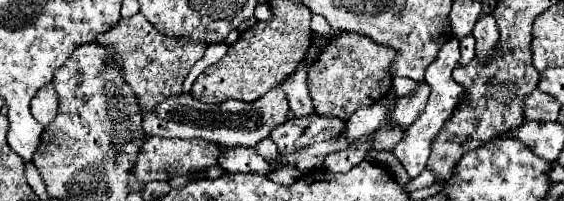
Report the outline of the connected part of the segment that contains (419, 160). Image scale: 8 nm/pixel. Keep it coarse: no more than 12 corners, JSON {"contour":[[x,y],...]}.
{"contour":[[452,38],[425,72],[427,106],[393,150],[409,178],[425,170],[431,142],[451,117],[463,87],[452,71]]}

